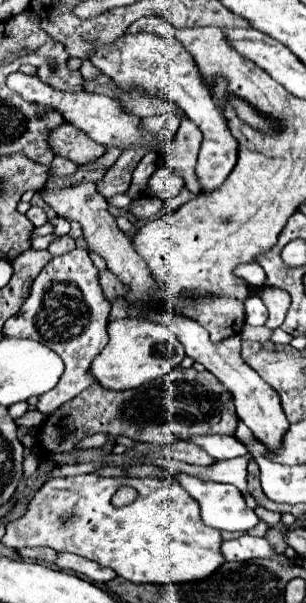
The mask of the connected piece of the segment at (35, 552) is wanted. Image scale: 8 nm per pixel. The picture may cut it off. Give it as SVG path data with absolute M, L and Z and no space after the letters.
M20 548L16 550L22 558L32 558L32 560L42 560L42 562L54 562L56 552L52 548Z

